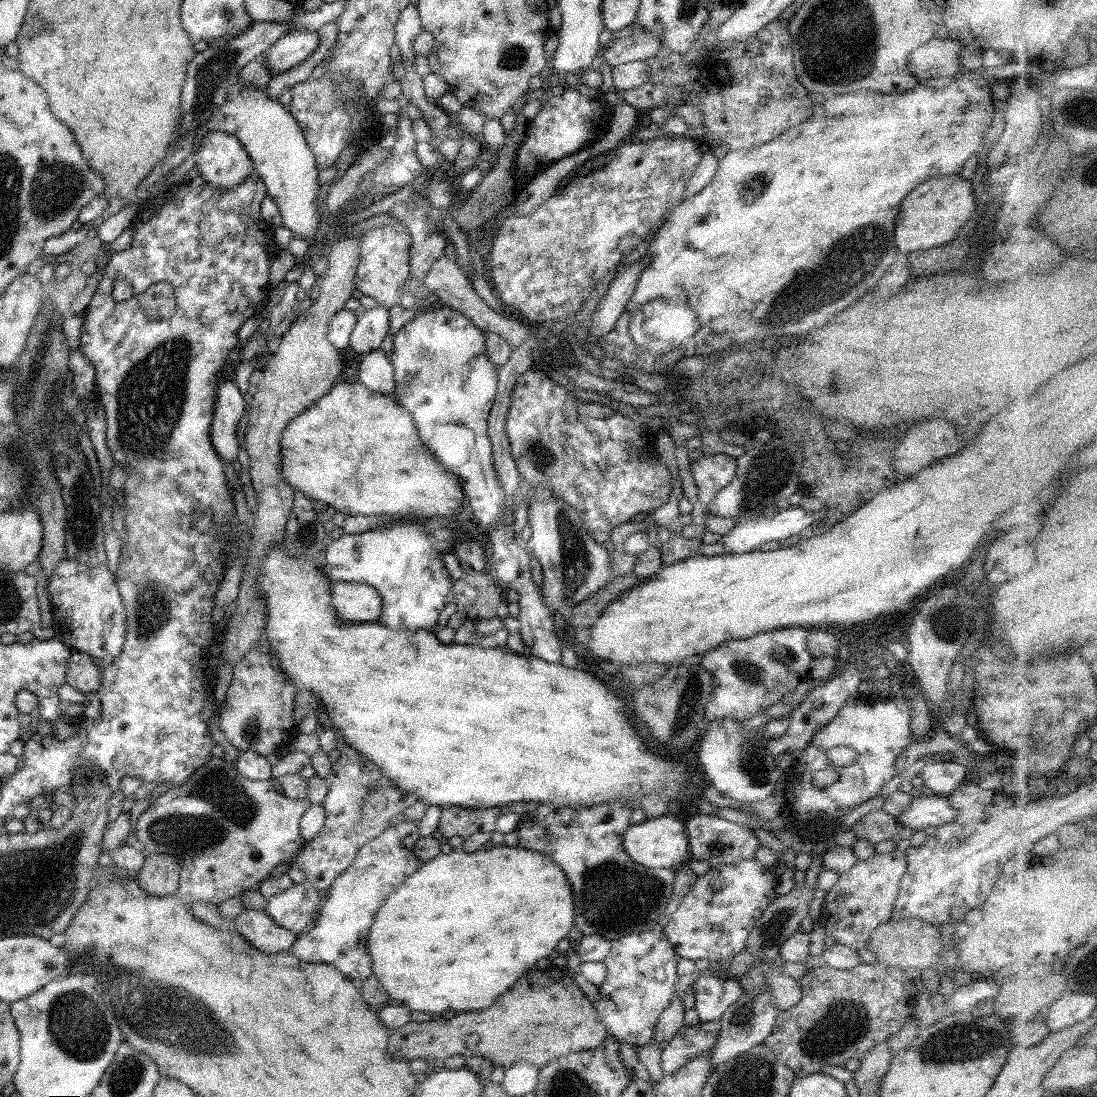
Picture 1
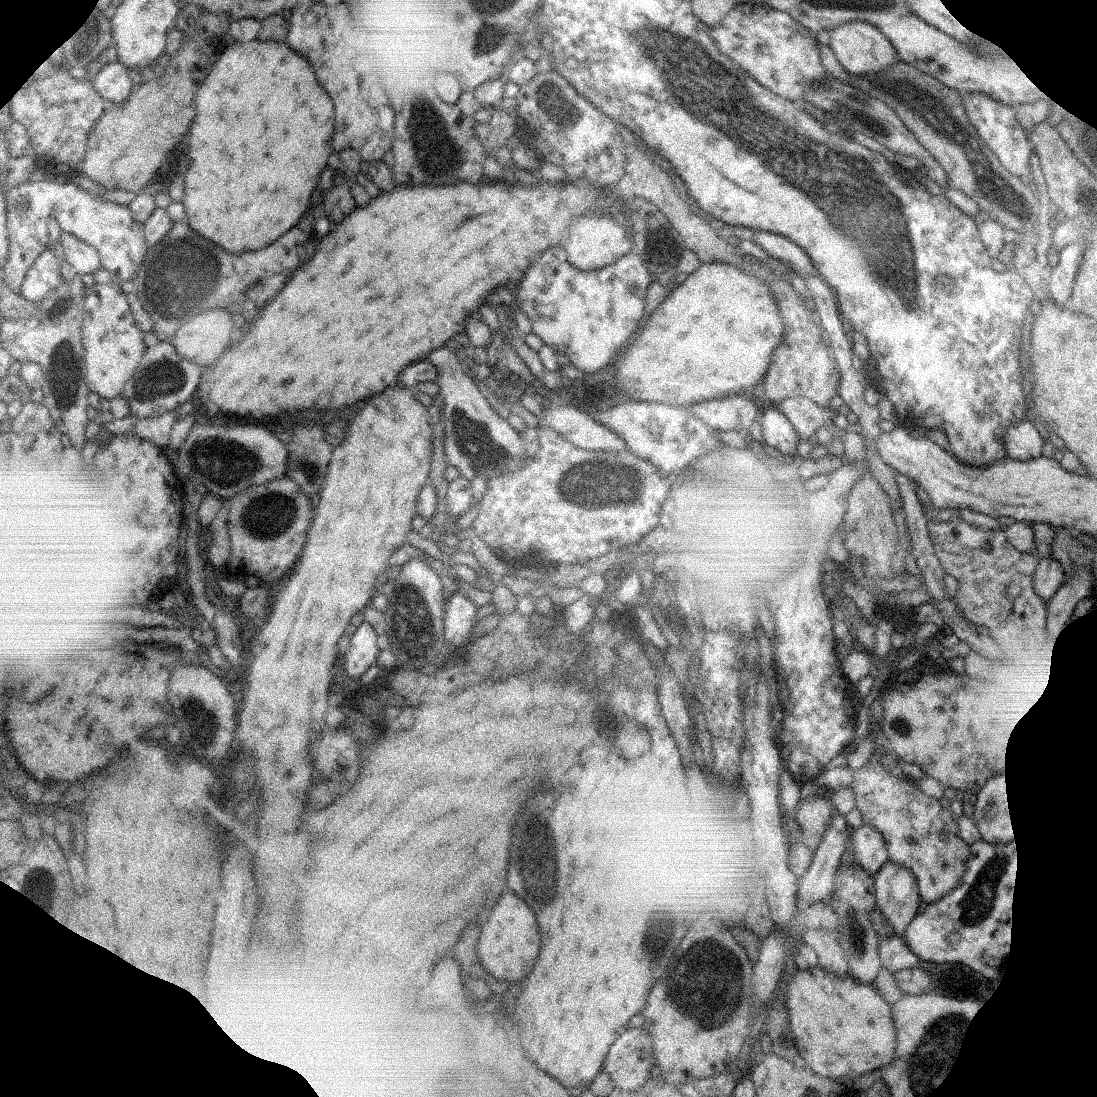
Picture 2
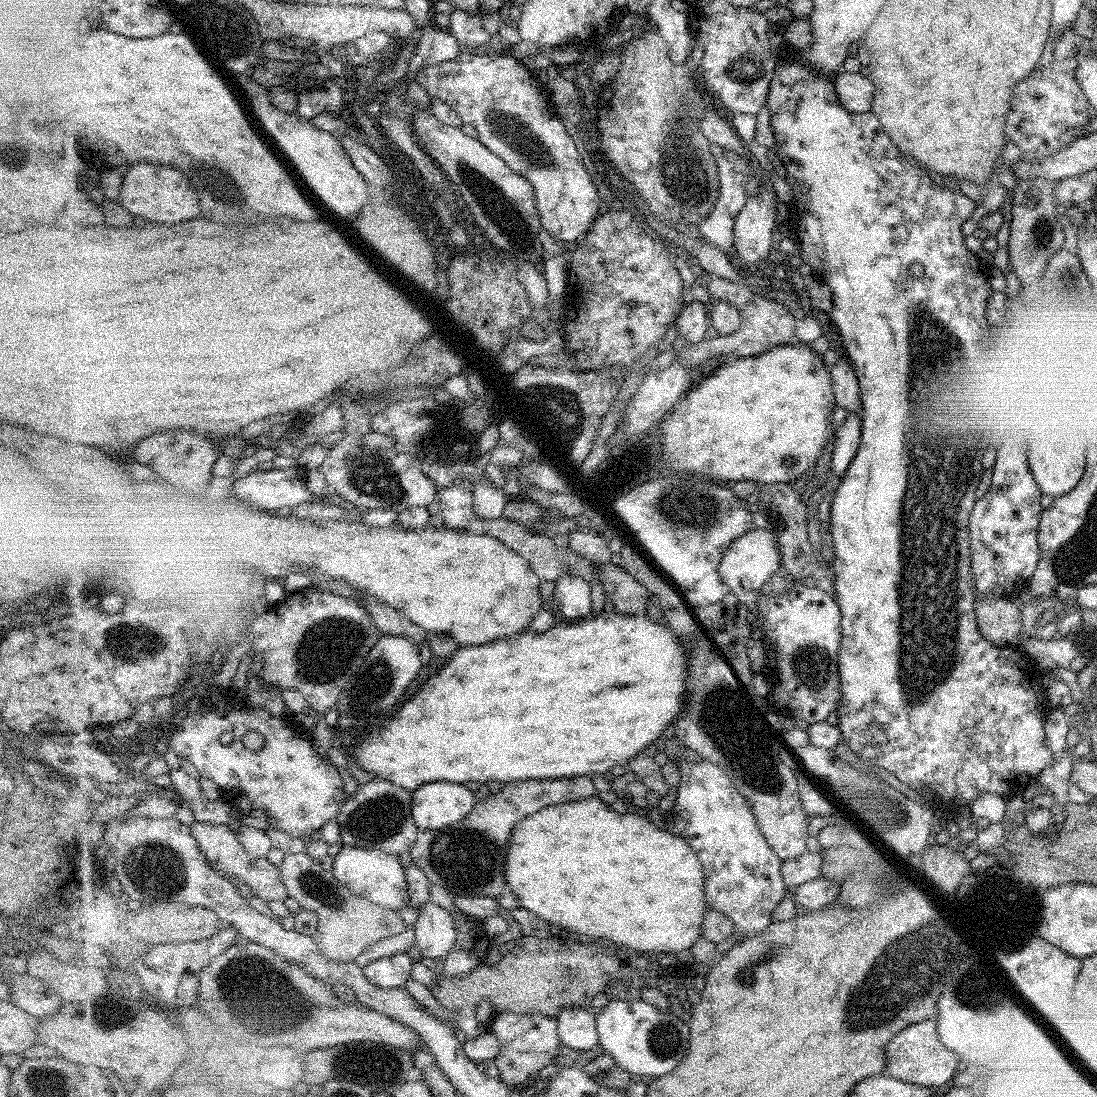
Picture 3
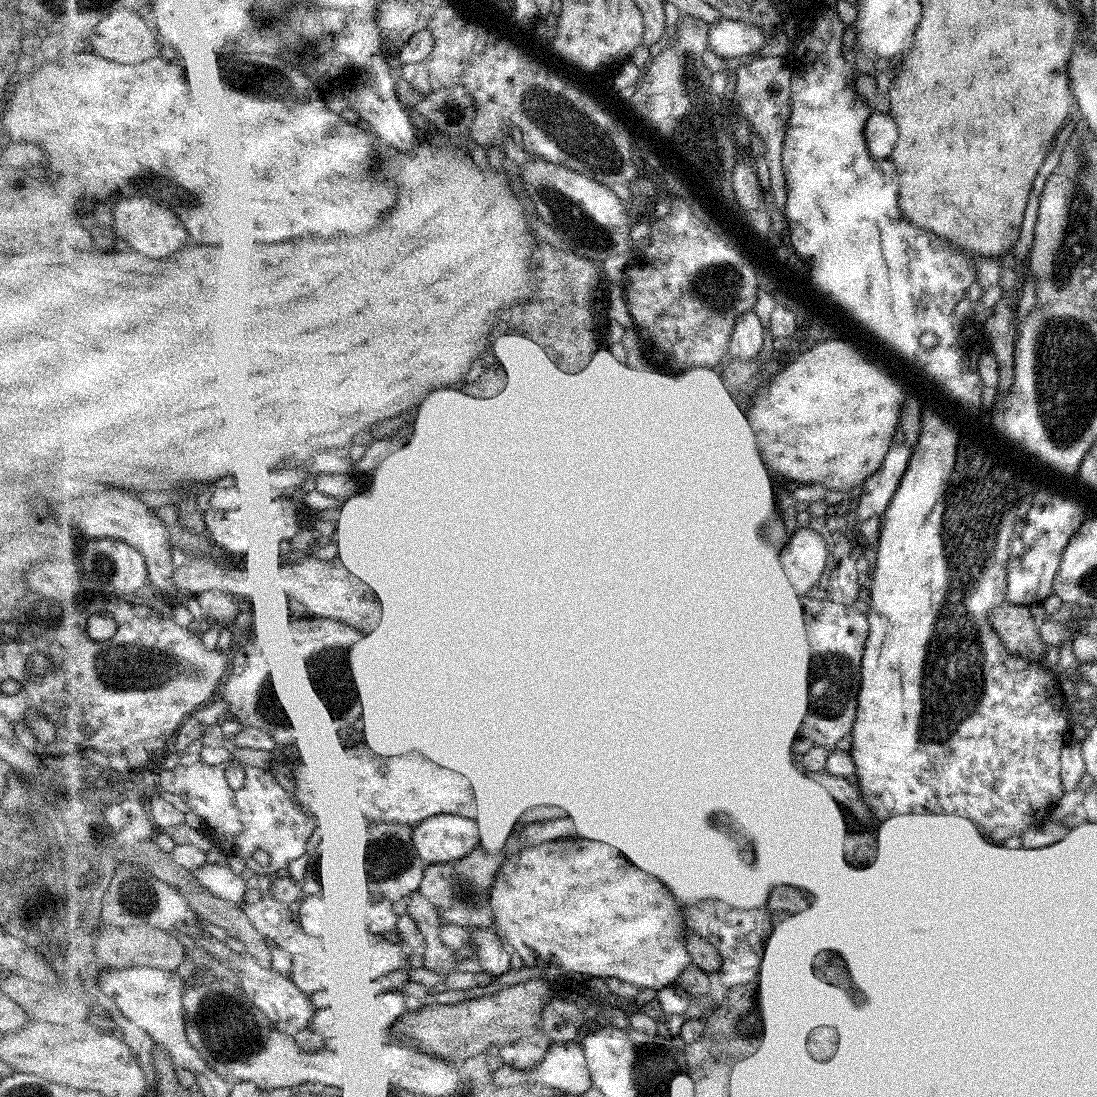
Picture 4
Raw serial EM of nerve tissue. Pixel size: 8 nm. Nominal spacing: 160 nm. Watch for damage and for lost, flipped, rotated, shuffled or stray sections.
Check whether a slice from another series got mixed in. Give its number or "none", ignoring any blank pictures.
none

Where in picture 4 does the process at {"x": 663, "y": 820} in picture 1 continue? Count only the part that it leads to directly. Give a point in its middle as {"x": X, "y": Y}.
{"x": 447, "y": 839}

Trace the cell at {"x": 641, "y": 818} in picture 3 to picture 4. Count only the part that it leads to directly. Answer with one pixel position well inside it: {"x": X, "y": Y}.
{"x": 577, "y": 902}

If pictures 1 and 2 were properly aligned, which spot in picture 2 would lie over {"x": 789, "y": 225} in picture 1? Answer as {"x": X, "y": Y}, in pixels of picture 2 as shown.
{"x": 599, "y": 826}

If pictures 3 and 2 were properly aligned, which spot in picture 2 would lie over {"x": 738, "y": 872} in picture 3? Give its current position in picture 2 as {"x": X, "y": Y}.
{"x": 328, "y": 64}

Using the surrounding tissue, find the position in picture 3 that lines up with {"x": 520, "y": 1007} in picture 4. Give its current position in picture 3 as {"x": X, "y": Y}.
{"x": 516, "y": 971}

